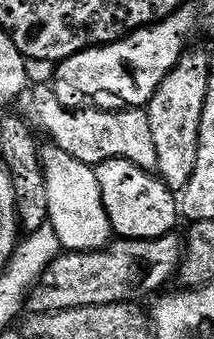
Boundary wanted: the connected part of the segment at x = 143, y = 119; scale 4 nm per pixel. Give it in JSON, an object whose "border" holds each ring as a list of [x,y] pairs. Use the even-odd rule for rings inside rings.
{"border":[[[31,83],[16,101],[18,112],[34,128],[39,128],[49,143],[64,154],[72,154],[80,162],[97,166],[109,160],[127,160],[140,170],[157,173],[155,140],[149,120],[141,108],[123,107],[122,112],[101,112],[98,108],[82,108],[73,112],[58,101],[58,96],[46,84]]]}

